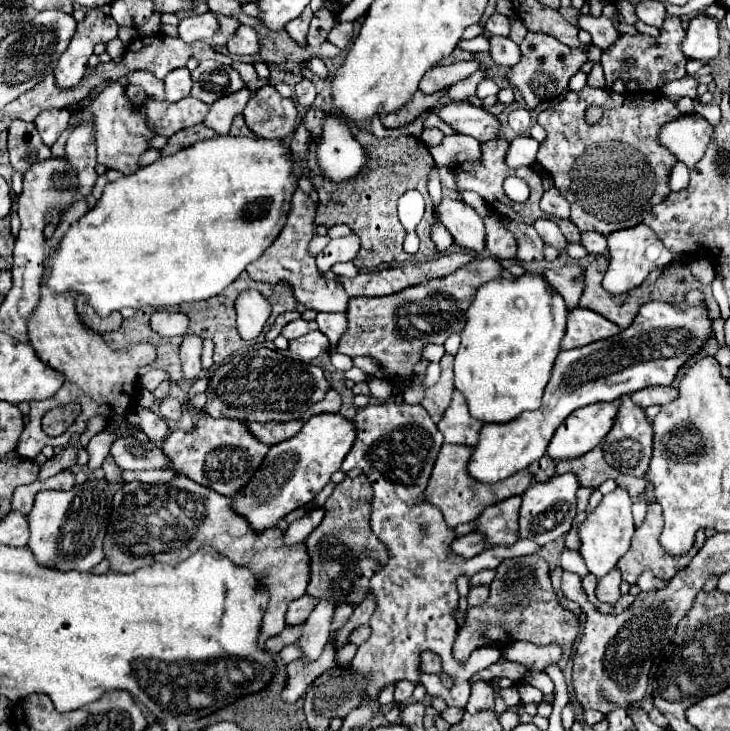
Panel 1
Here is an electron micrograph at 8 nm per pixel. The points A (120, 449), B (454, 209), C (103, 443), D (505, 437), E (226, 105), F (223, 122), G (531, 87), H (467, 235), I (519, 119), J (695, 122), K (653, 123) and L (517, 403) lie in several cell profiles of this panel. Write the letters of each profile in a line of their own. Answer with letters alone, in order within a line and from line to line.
A
B H
C
D
E F
G
I
J
K
L

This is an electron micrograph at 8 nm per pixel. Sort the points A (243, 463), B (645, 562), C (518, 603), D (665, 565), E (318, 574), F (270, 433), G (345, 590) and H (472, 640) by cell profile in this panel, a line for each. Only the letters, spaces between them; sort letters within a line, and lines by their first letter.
A
B D
C H
E G
F

